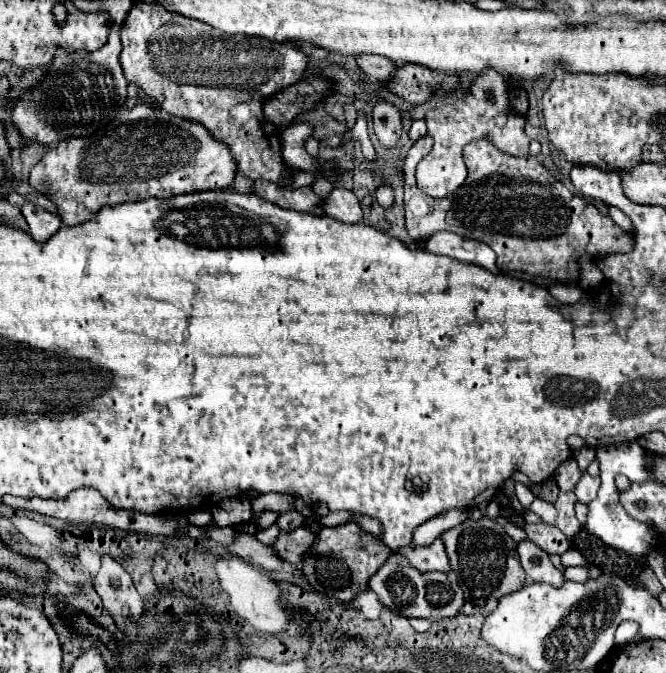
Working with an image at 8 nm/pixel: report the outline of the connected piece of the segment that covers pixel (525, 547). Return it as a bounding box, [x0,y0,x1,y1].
[517,538,565,588]

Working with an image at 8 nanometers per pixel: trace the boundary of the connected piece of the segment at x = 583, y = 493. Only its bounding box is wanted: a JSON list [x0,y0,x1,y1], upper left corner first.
[575,472,599,504]

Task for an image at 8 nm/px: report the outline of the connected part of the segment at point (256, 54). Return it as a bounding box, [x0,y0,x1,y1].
[119,2,307,186]

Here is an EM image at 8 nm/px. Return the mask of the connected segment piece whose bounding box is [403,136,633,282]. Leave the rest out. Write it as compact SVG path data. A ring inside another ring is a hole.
M423 136L419 138L407 152L403 162L405 172L405 222L407 232L413 240L425 240L433 232L449 230L463 238L475 238L479 242L485 242L491 246L491 250L497 254L497 268L499 270L521 270L535 276L545 276L557 282L575 282L579 276L579 268L575 264L577 256L581 252L589 252L593 258L599 258L603 254L611 252L627 252L633 246L631 236L621 230L607 214L599 212L593 204L583 200L581 196L575 196L565 186L561 188L561 182L551 176L535 158L515 158L505 152L499 152L491 142L475 140L469 142L463 150L463 158L469 176L465 184L451 194L451 198L437 200L429 194L421 192L415 184L415 166L417 162L429 154L431 150L431 138Z

